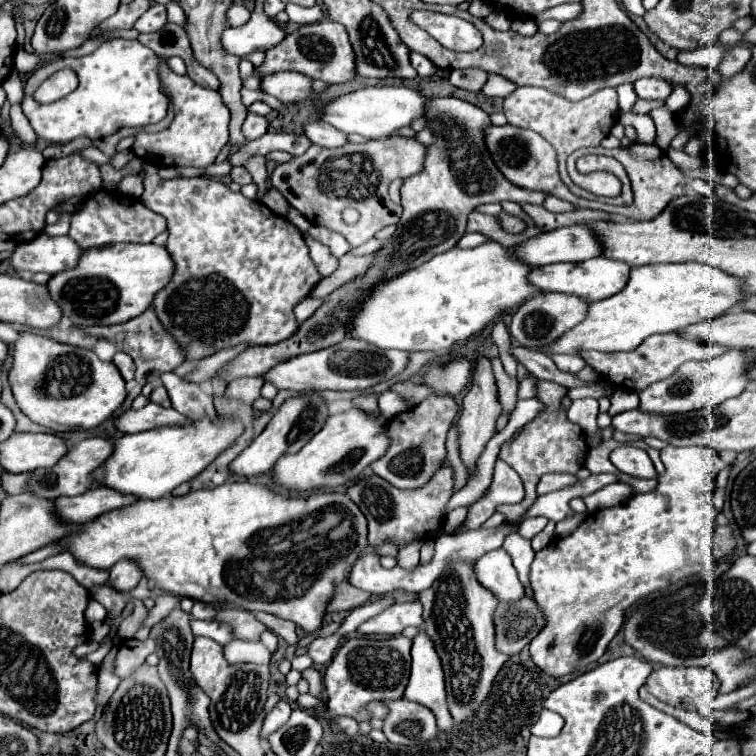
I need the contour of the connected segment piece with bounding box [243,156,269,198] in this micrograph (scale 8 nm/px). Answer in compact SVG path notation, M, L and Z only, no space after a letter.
M253 156L243 162L243 168L253 176L253 182L259 186L259 198L269 190L267 184L267 168L265 168L265 158L263 156Z

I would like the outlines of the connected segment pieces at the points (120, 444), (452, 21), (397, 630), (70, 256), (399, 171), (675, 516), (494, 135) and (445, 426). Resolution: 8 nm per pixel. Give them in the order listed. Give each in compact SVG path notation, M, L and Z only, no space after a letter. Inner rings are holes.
M205 418L197 422L197 426L163 426L121 436L113 442L111 456L91 476L97 486L109 486L121 494L135 496L137 500L163 498L171 494L179 484L195 478L241 432L243 424L239 420L219 420L219 424L211 424Z
M413 12L411 22L415 26L421 26L425 32L429 32L441 46L457 52L465 50L477 50L481 46L481 32L457 18L447 14L435 14L435 12Z
M403 602L403 604L393 604L385 608L381 614L365 620L357 632L359 634L385 634L385 636L397 636L401 634L407 626L421 626L421 602Z
M43 232L31 242L17 244L9 262L17 272L47 272L53 276L73 268L81 252L83 250L69 236L49 236Z
M391 136L387 140L369 140L365 144L349 144L341 148L323 148L313 144L303 156L291 158L285 164L277 164L269 180L271 180L271 186L277 188L287 198L287 202L293 208L297 208L311 224L325 226L333 232L341 232L351 246L361 246L367 240L371 240L381 228L399 222L403 208L391 202L387 188L395 178L407 178L417 174L423 168L423 158L425 158L425 146L419 144L415 138L405 138L405 136ZM349 206L357 208L361 214L359 222L353 226L347 226L341 220L343 208L349 208Z
M665 446L661 450L661 460L665 464L665 474L659 478L659 486L653 492L633 494L625 504L593 512L573 534L551 540L549 546L535 554L529 580L547 624L529 644L529 654L545 674L561 678L585 668L591 662L597 662L625 620L625 612L607 610L619 606L623 600L629 608L655 590L674 590L692 577L703 582L716 580L715 558L711 548L717 510L711 502L716 489L715 478L725 464L717 452L707 446Z
M511 124L489 126L485 130L485 142L487 142L487 148L489 148L489 152L491 152L497 168L515 186L547 192L547 194L557 196L561 200L569 200L569 202L573 202L575 206L581 206L581 208L593 208L595 206L593 200L579 198L579 196L575 196L575 194L571 194L567 190L567 186L559 178L557 160L555 160L555 152L553 152L551 144L547 144L547 140L541 138L537 132L525 130L525 128L517 128L517 126L511 126Z
M429 396L415 408L397 414L393 420L387 420L389 450L371 464L371 470L397 488L417 488L429 482L445 460L445 438L453 420L457 418L457 412L459 406L453 398Z

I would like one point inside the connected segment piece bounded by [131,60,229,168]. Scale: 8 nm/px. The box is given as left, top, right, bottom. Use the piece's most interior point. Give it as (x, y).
(199, 130)

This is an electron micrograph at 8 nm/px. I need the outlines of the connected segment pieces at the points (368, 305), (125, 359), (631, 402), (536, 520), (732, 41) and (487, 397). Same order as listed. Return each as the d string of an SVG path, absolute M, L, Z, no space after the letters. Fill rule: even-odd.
M487 242L469 250L451 248L405 274L397 274L397 278L389 278L389 282L381 282L381 286L377 286L377 290L365 298L365 306L357 310L357 318L353 318L353 330L349 330L349 336L361 338L363 342L383 350L449 350L455 342L461 342L479 332L507 308L515 308L529 296L535 296L539 290L527 282L529 272L531 266L515 260L511 252L499 242Z
M117 352L115 356L113 356L113 364L117 366L117 370L121 372L121 376L123 376L123 380L133 380L133 374L135 374L135 364L133 364L133 360L131 360L131 356L129 354L123 354L123 352Z
M617 388L610 397L610 408L608 414L614 416L618 413L637 409L639 407L639 396L627 389Z
M543 516L529 518L519 525L518 533L524 538L532 539L544 529L547 523L548 519Z
M729 28L729 30L723 30L723 32L721 32L719 42L721 42L723 46L735 46L737 42L741 42L741 38L743 38L743 34L741 34L741 32L737 32L737 30Z
M479 358L479 360L477 360L477 366L475 366L475 370L473 370L473 378L471 378L469 392L467 392L465 398L463 398L459 418L455 420L457 434L459 434L459 456L461 456L467 472L469 472L469 478L475 476L477 460L479 460L479 456L483 454L485 444L489 442L489 438L495 434L495 422L497 422L499 412L501 412L501 406L499 406L499 402L497 402L497 388L495 388L495 382L493 382L491 364L489 364L487 358Z

